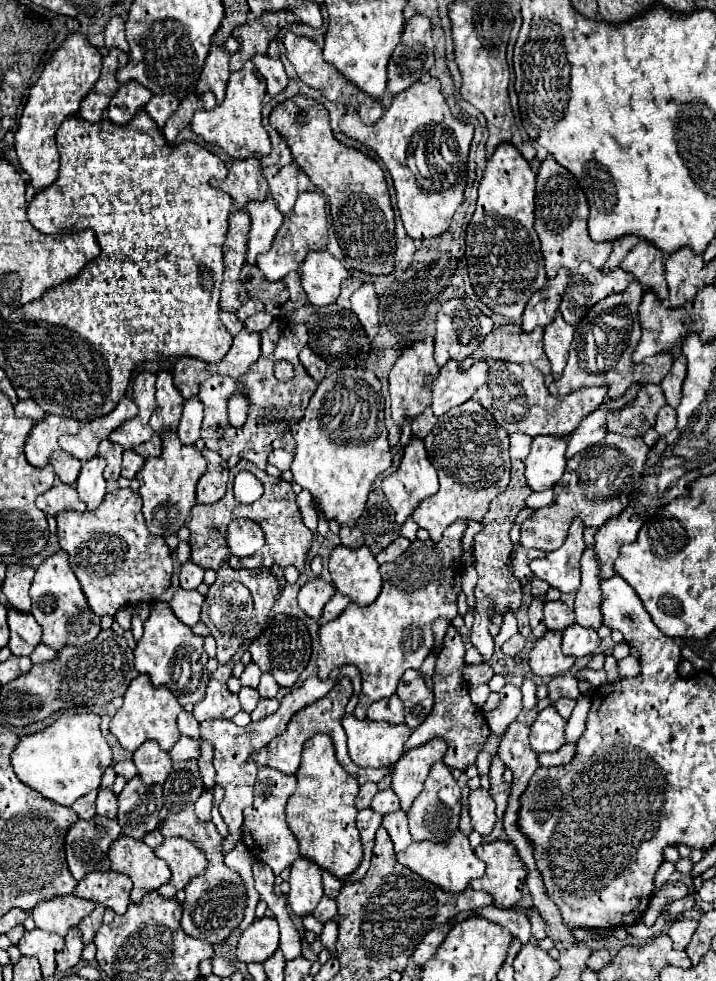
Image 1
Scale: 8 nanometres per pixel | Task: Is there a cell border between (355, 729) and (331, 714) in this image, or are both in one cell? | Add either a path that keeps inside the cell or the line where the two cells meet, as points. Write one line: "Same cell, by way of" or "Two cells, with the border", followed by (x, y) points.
Two cells, with the border (345, 714), (342, 718), (342, 726), (347, 736), (348, 756), (350, 756), (352, 762), (360, 768), (367, 770), (393, 766)

